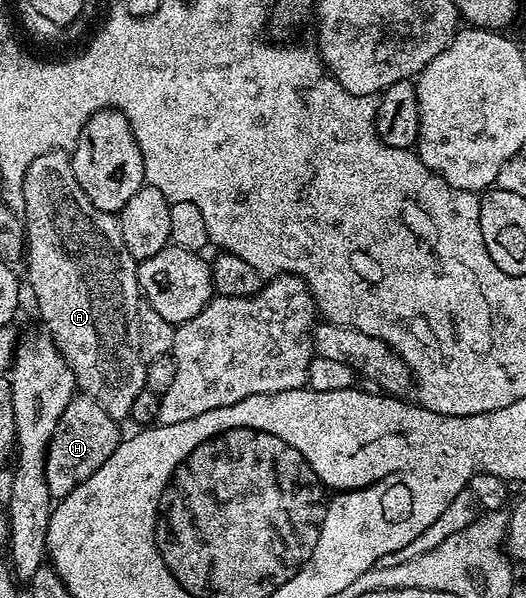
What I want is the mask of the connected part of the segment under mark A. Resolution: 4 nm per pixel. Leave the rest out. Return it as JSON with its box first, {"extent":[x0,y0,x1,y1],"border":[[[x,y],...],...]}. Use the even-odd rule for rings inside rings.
{"extent":[20,151,146,422],"border":[[[65,151],[45,152],[36,157],[32,166],[28,166],[28,170],[24,174],[20,195],[22,195],[23,208],[21,208],[21,211],[24,213],[24,223],[26,225],[26,247],[24,249],[26,276],[30,279],[30,288],[34,291],[34,300],[38,303],[38,312],[42,315],[43,322],[46,323],[45,331],[54,340],[59,351],[62,352],[62,356],[71,368],[72,374],[75,375],[77,387],[85,395],[92,397],[115,422],[122,422],[122,419],[125,421],[132,410],[132,402],[136,402],[136,394],[142,392],[142,389],[146,387],[146,364],[140,354],[140,342],[136,330],[140,303],[139,261],[134,260],[132,254],[128,254],[128,246],[124,246],[124,238],[120,234],[117,215],[104,210],[96,210],[96,206],[92,206],[88,194],[84,194],[84,190],[80,190],[80,182],[76,182],[76,174],[70,165],[70,156]]]}

